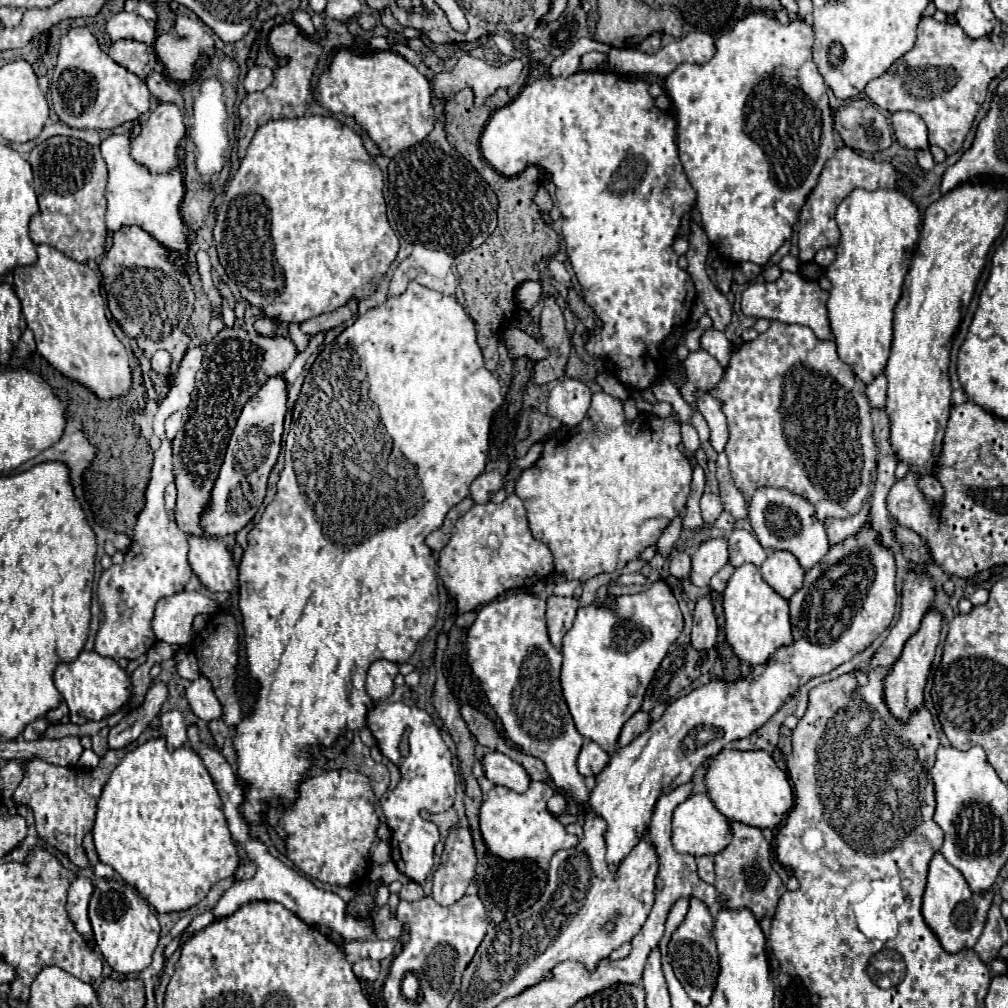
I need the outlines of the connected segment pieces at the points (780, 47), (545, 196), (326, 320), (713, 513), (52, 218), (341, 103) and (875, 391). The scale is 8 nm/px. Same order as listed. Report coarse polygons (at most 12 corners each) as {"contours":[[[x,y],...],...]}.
{"contours":[[[812,26],[666,78],[720,256],[766,264],[834,154]],[[544,186],[538,190],[534,202],[542,212],[550,212],[552,198]],[[348,304],[302,322],[302,332],[312,334],[344,324],[358,312]],[[702,494],[704,522],[712,522],[724,510],[718,494]],[[52,136],[28,154],[34,244],[76,262],[106,246],[100,148]],[[340,50],[314,96],[382,156],[434,128],[428,82],[390,50]],[[880,374],[866,396],[872,408],[884,408],[886,378]]]}

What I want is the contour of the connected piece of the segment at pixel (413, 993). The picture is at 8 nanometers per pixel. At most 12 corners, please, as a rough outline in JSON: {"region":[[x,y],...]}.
{"region":[[408,972],[402,982],[402,994],[418,1000],[418,978]]}

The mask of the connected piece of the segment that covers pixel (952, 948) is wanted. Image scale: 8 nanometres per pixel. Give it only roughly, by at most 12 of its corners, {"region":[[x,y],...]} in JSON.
{"region":[[940,852],[922,916],[946,952],[976,944],[992,892],[972,894]]}

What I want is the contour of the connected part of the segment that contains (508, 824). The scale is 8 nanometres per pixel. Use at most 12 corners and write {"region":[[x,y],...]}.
{"region":[[554,788],[488,792],[480,834],[490,856],[548,872],[578,844],[548,814]]}

